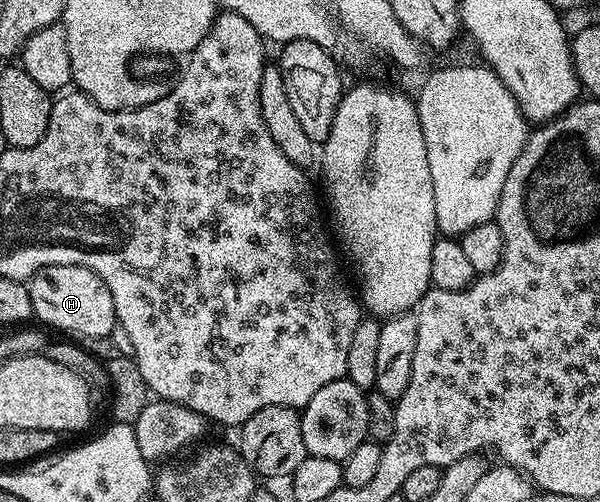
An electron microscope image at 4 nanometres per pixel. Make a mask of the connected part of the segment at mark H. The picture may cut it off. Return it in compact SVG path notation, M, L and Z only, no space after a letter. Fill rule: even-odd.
M71 264L48 266L28 279L27 285L31 292L33 318L41 321L42 323L38 323L42 327L54 326L57 332L64 332L66 335L84 340L110 337L114 326L118 325L115 304L111 300L111 292L107 284L103 284L100 276L87 268Z

